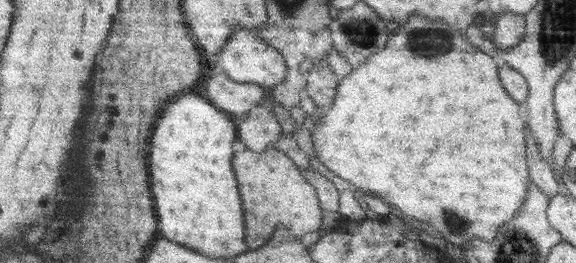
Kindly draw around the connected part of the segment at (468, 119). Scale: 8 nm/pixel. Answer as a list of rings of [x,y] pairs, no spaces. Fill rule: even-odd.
[[[416,16],[412,18],[412,22],[402,26],[398,34],[393,35],[386,49],[373,54],[362,68],[359,66],[358,70],[353,70],[354,74],[349,74],[341,81],[334,108],[329,111],[322,110],[325,112],[325,118],[314,133],[318,158],[338,176],[349,180],[361,190],[372,191],[377,196],[384,197],[386,202],[400,208],[404,214],[436,227],[442,232],[444,239],[451,240],[454,246],[467,247],[474,238],[494,242],[498,238],[500,228],[519,216],[521,209],[527,204],[528,186],[532,180],[528,166],[527,118],[520,103],[508,94],[508,89],[501,79],[500,68],[493,56],[471,43],[463,30],[452,28],[446,22],[432,22],[428,18]]]

